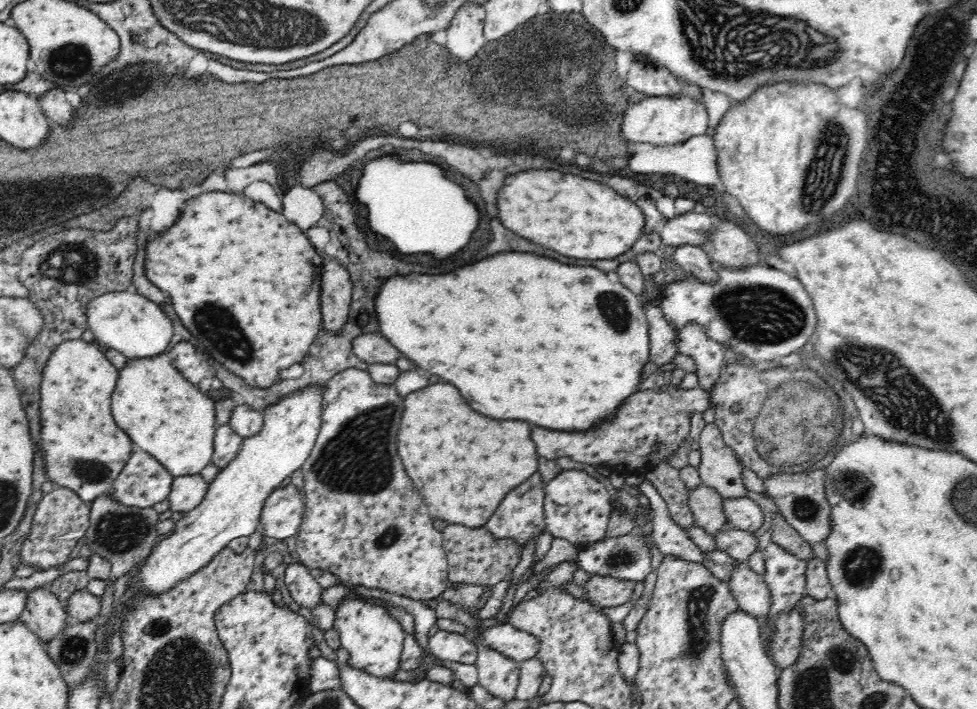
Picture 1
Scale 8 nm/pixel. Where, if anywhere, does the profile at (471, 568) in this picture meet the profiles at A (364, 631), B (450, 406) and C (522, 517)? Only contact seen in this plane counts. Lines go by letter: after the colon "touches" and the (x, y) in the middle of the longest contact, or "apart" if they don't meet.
A: apart
B: touches (466, 526)
C: touches (501, 538)

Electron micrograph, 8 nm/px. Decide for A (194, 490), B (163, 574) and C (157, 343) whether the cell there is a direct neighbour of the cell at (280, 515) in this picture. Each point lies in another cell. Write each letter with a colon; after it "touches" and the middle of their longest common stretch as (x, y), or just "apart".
A: apart
B: touches (264, 502)
C: apart

